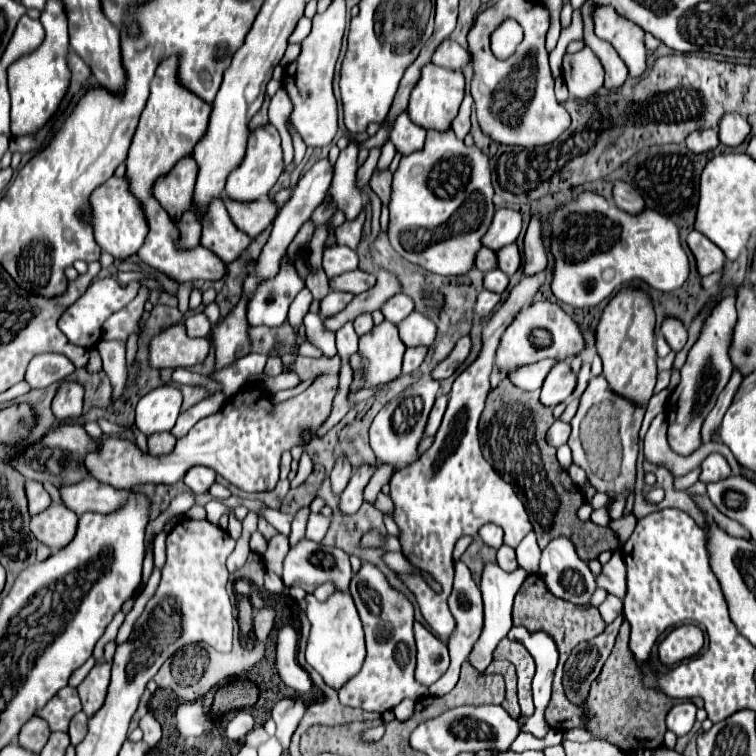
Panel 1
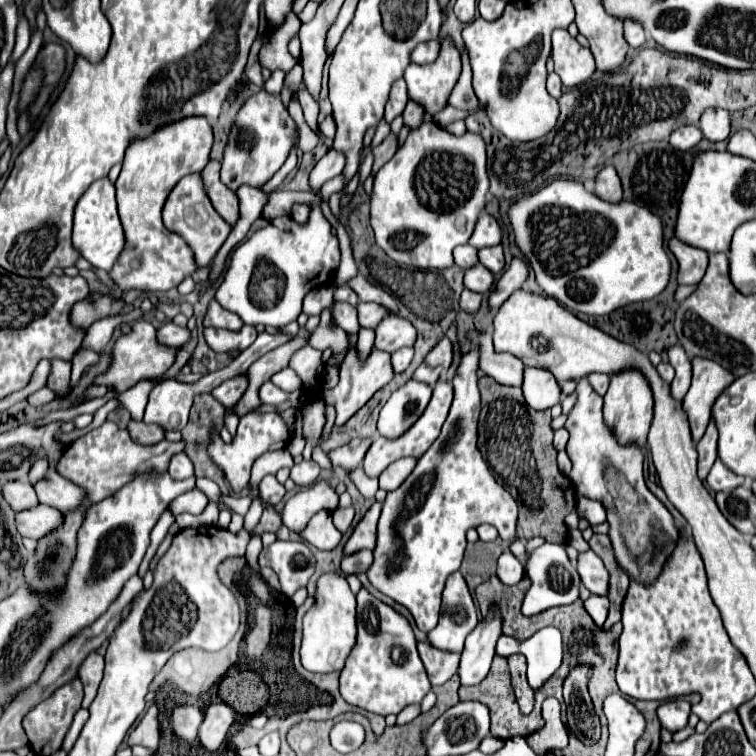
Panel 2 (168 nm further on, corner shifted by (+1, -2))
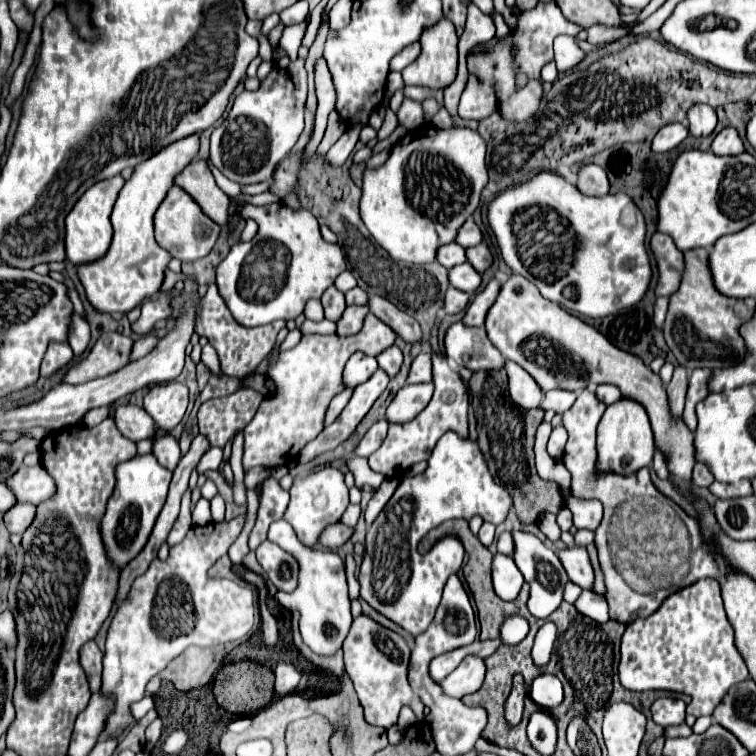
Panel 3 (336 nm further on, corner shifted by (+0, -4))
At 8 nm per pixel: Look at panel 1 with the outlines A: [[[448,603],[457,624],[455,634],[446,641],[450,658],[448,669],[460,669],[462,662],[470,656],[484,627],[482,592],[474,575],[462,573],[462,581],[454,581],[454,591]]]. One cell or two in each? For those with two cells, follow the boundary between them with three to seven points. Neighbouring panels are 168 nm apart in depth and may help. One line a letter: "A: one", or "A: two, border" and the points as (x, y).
A: one

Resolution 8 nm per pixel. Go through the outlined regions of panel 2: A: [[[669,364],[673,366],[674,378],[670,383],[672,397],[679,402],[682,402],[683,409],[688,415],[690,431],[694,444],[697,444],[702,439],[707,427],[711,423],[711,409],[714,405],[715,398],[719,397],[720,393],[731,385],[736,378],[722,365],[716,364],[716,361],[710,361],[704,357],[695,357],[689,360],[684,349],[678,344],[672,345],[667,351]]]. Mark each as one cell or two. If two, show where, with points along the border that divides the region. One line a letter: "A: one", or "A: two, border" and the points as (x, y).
A: two, border (692, 360), (691, 380), (686, 393), (681, 399), (682, 401)

